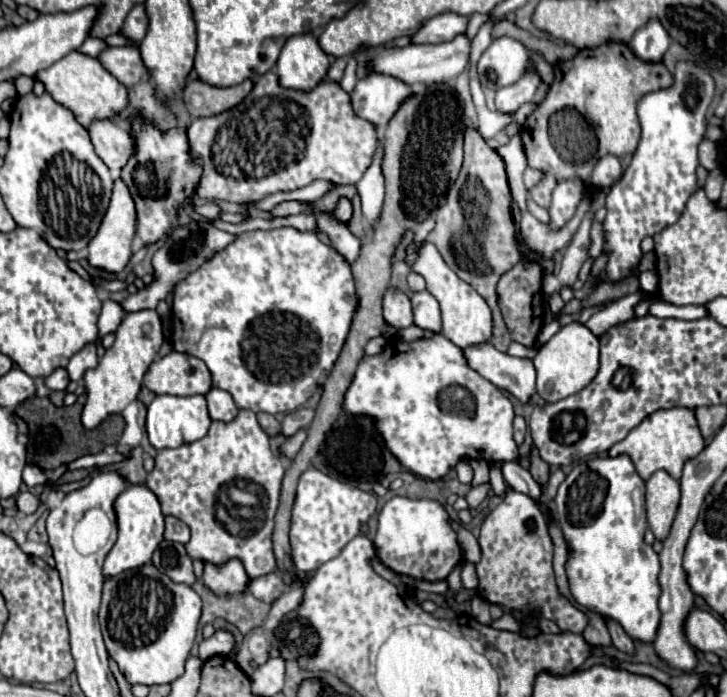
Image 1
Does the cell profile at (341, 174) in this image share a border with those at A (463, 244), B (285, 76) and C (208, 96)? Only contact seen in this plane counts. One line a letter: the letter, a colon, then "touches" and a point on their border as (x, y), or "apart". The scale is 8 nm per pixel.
A: apart
B: touches (295, 88)
C: touches (227, 108)

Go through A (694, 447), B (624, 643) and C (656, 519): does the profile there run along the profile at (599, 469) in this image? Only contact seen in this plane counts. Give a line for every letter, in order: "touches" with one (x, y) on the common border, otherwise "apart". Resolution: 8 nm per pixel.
A: touches (632, 462)
B: touches (620, 626)
C: touches (645, 504)

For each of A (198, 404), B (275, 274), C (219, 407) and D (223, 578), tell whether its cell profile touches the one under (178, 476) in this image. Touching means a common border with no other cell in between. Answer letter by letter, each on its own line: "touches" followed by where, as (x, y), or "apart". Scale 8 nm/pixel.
A: touches (188, 442)
B: touches (248, 410)
C: touches (225, 420)
D: touches (229, 560)

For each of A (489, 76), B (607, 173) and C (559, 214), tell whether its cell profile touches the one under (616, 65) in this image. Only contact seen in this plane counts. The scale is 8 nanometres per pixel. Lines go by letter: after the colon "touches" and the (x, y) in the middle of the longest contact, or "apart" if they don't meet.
A: touches (553, 76)
B: touches (601, 158)
C: touches (562, 181)

